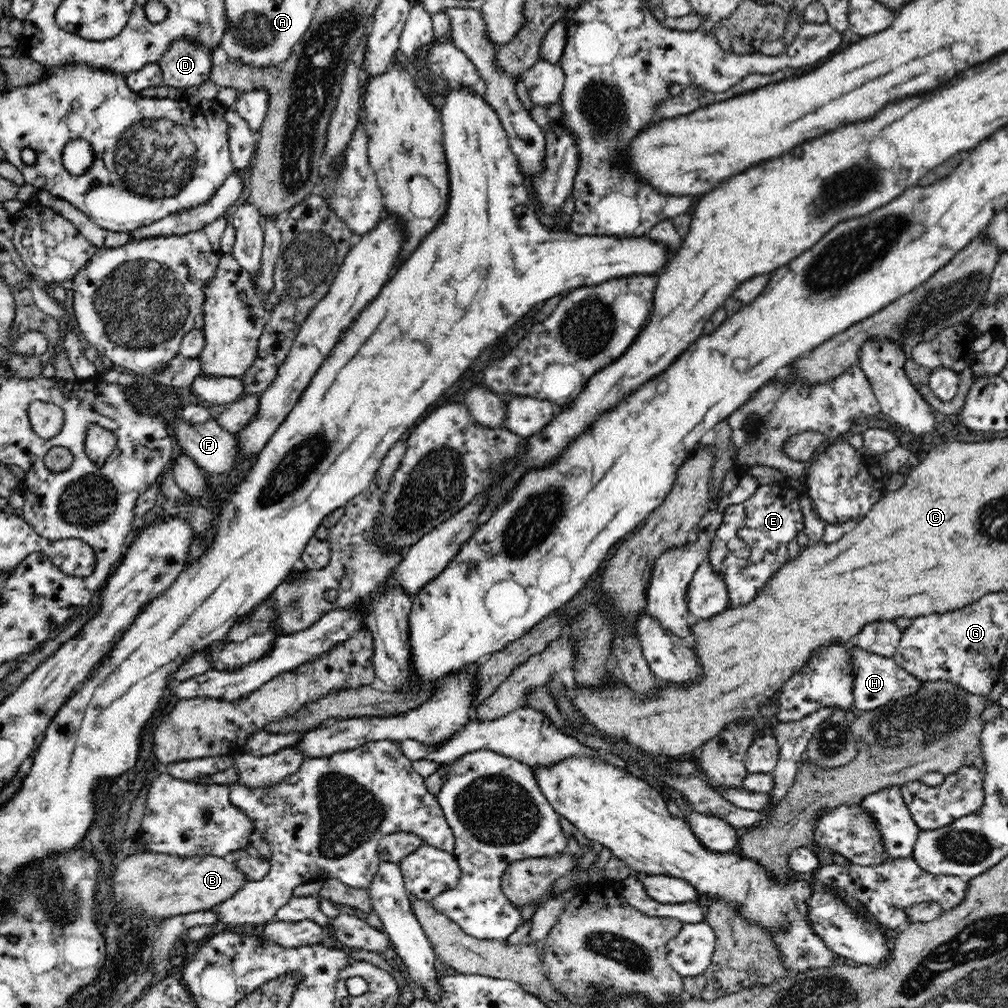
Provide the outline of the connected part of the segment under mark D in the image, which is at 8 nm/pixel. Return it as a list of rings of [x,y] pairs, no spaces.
[[[187,38],[180,39],[160,58],[158,65],[162,69],[164,84],[187,89],[209,80],[214,66],[213,52],[202,49]]]

